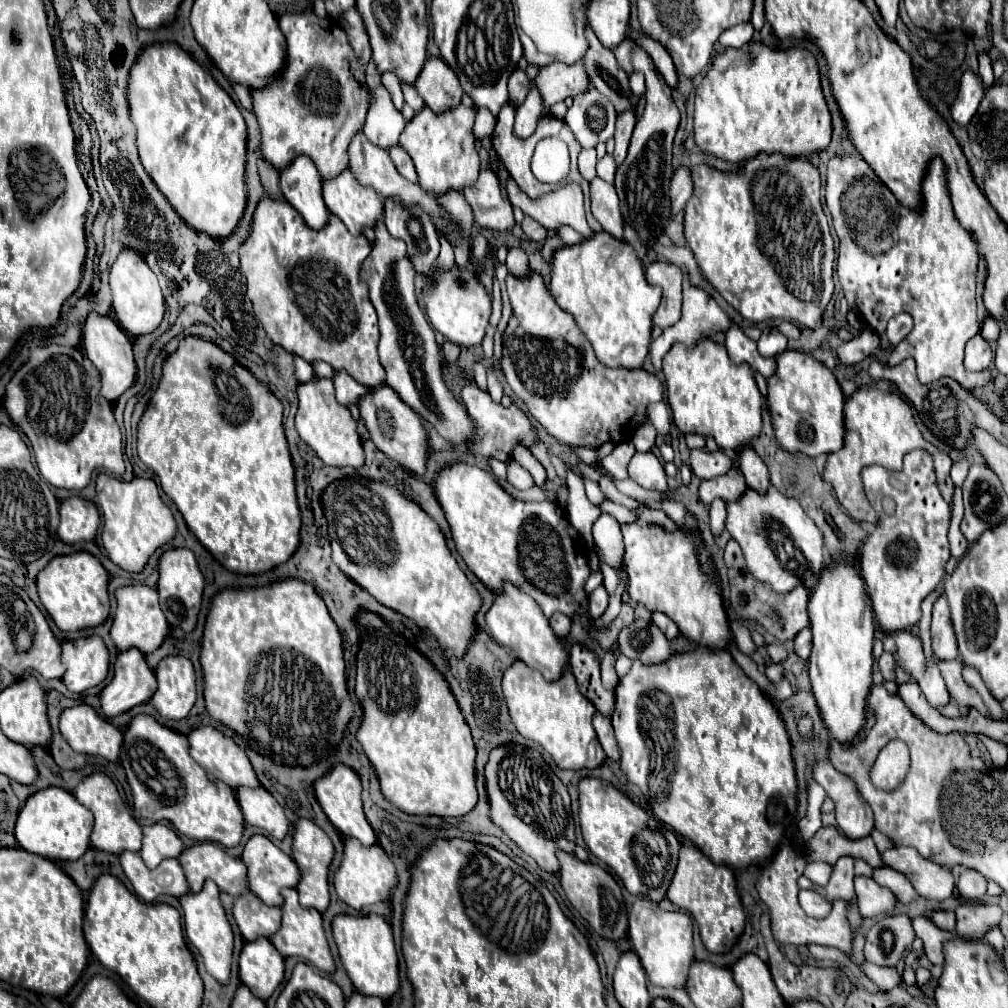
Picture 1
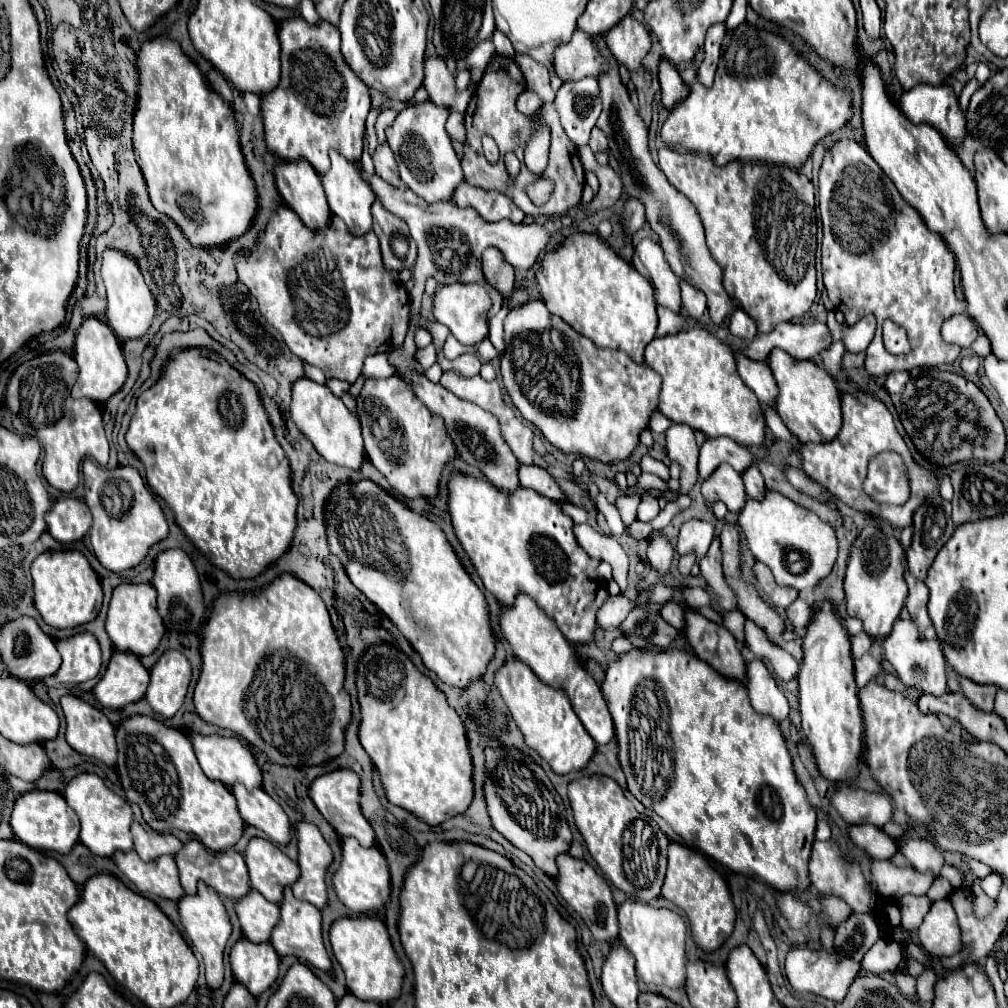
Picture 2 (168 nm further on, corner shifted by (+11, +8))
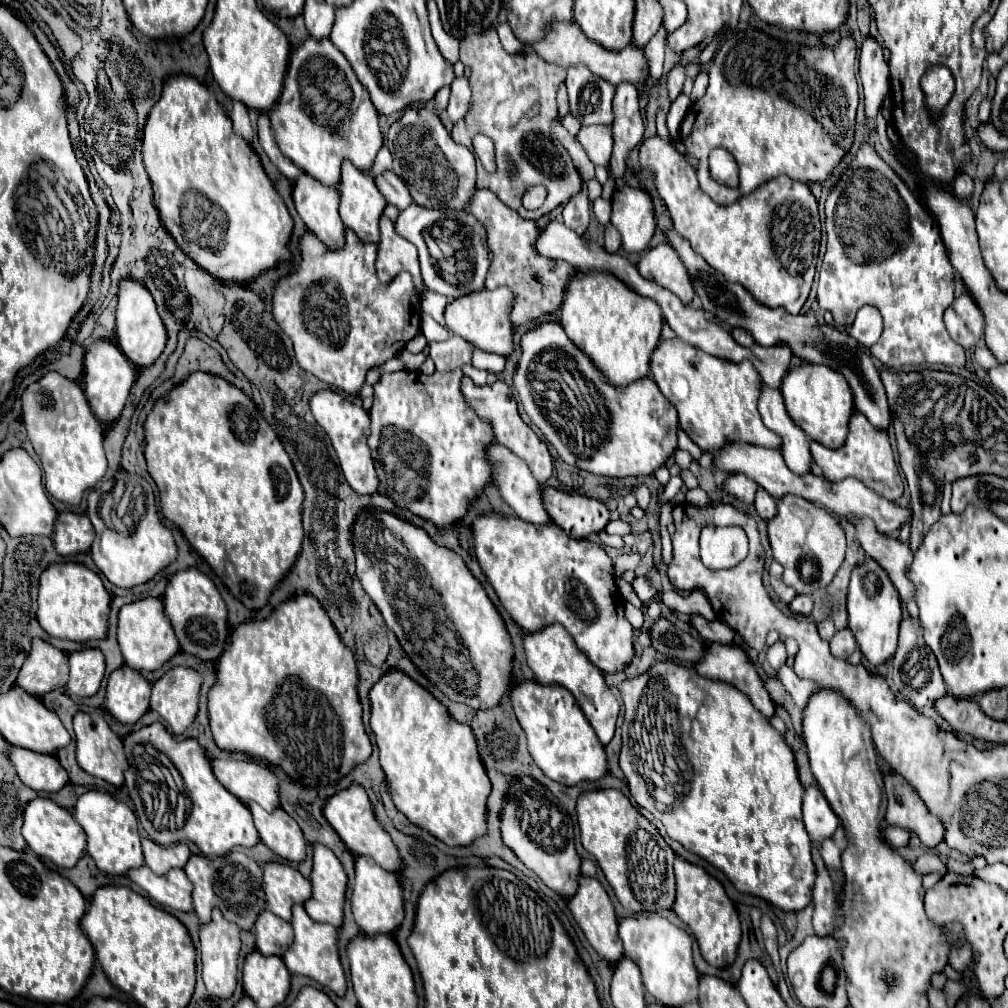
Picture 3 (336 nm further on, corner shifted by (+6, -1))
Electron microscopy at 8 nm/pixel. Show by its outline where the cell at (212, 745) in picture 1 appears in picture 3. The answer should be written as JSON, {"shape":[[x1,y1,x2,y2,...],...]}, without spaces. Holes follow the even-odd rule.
{"shape":[[213,760,215,778,241,802,257,802,265,810,279,808,279,782,277,776,257,764,239,760]]}

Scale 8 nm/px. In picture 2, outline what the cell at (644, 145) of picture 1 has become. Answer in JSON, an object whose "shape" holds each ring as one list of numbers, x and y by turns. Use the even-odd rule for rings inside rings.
{"shape":[[628,15,612,31,608,31,606,43,610,45,610,51,614,53,618,63,624,63,632,73,642,73,642,63,652,43,642,23]]}

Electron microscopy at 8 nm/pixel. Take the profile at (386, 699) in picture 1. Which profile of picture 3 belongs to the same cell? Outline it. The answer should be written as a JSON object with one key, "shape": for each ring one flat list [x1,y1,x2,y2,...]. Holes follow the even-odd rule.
{"shape":[[389,670,369,692,371,728,379,748,381,768,387,776,389,794,401,814,415,826,431,832,447,846,469,846,487,832,487,796,491,782,483,770,477,752,477,740,467,724,453,720,443,704,439,704,423,686,413,682,405,672]]}

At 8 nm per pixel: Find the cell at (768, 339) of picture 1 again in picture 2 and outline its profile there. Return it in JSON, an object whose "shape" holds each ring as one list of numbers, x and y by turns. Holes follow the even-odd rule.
{"shape":[[738,309,730,317,730,331,732,331,732,335,736,335,742,341,750,341,758,335,758,325,748,313]]}

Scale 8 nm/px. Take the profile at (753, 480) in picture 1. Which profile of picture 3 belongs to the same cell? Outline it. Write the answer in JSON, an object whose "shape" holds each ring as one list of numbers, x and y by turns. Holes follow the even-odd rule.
{"shape":[[759,488,757,496,755,496,755,508,763,520,771,520,775,516,775,510,777,510,777,500,767,490]]}

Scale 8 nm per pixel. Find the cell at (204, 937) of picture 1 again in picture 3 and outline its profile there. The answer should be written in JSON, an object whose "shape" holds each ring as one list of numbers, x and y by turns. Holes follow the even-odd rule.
{"shape":[[213,910,213,920,209,924,201,924,199,938,201,938,201,964,203,964,201,978,211,996,227,1000,233,996,233,990,237,986,237,958,241,950,239,928,233,922,227,922,219,910]]}

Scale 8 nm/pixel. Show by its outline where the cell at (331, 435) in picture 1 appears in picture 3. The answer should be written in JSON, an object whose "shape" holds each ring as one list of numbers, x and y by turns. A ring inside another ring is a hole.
{"shape":[[321,390,321,392,313,394,311,412,313,412,317,424,331,438,333,448,337,452,339,464,343,468,343,474,345,474,349,486,357,494,369,494,371,496,371,494,379,492,379,480,377,480,377,474,375,474,375,466,371,462,371,452,369,452,367,444,365,444,369,414,359,404,353,404,347,398,339,396,337,392,331,392,331,390]]}

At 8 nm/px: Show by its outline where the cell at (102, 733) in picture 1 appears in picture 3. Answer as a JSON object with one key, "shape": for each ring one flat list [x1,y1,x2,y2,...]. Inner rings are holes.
{"shape":[[77,712,73,718,73,730,75,730,79,766,95,778,101,778,113,786,121,786,123,784,123,772,127,770,127,758,123,752,121,738,95,712]]}

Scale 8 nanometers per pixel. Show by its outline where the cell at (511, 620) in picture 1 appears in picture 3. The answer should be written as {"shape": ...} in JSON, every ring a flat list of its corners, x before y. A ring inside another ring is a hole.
{"shape":[[551,624,541,632,525,634,523,644,527,654,527,664,533,670,535,678,541,684,557,684,567,688,575,696,577,704,581,706,593,730,597,732,601,744,609,744,615,732,617,716,619,716,619,702,609,690,609,686,605,684,603,672,575,646,575,640,567,634,567,630,561,624]]}

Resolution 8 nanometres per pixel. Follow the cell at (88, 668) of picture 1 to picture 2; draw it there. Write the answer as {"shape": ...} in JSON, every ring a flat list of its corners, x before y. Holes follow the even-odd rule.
{"shape":[[84,631,68,639,56,641,56,649,62,657,62,665,56,673,56,679,60,683,82,683,98,675,102,659,100,645,92,633]]}

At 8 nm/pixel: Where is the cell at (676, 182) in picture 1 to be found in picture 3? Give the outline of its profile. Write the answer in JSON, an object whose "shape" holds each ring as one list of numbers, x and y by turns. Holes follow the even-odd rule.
{"shape":[[623,186,613,194,611,206,611,224,621,234,623,250,629,254,645,250,657,228,651,198,647,198,639,188]]}

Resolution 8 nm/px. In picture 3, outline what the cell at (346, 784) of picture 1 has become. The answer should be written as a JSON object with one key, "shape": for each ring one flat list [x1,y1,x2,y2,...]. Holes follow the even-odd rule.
{"shape":[[353,784,347,790,341,790,335,796,331,796,325,804,323,814,355,856,371,856,379,866,383,866,385,870,391,870,391,872,403,870,403,860,399,858,399,850,397,850,395,842,391,840,391,836,379,824,379,820,375,818,375,812,371,808,371,802,369,802,363,786]]}

